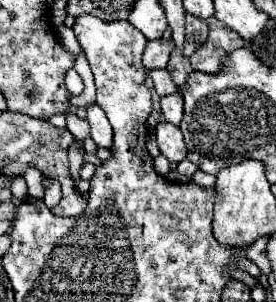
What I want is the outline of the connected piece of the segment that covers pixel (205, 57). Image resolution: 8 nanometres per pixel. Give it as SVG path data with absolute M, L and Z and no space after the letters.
M215 16L207 18L209 24L209 38L207 42L189 58L193 68L205 74L215 74L219 68L223 68L223 60L245 46L245 40L227 28L223 22L219 22Z

